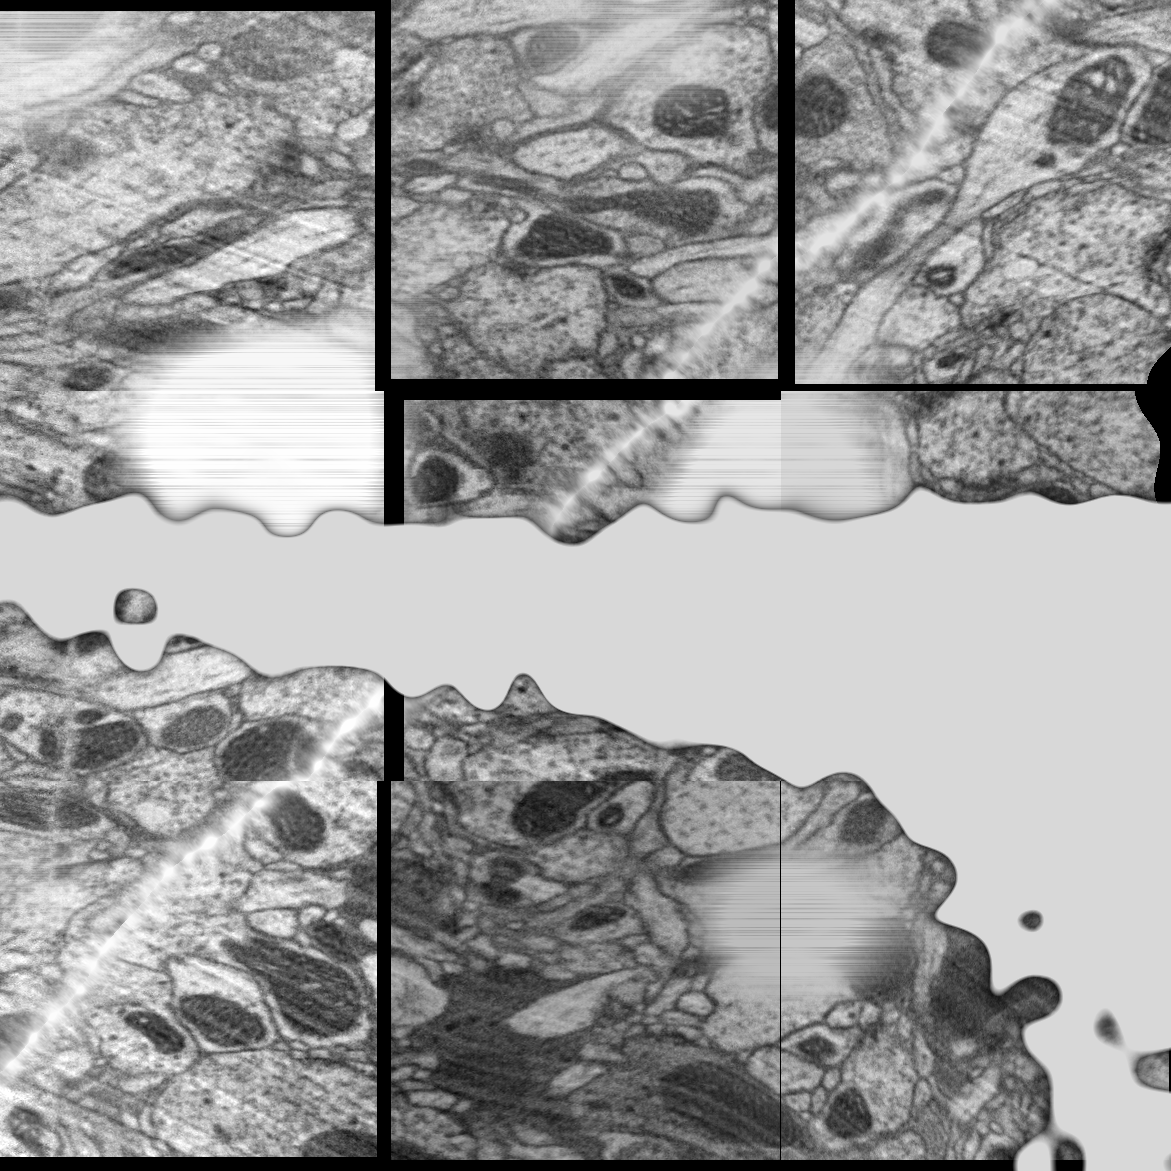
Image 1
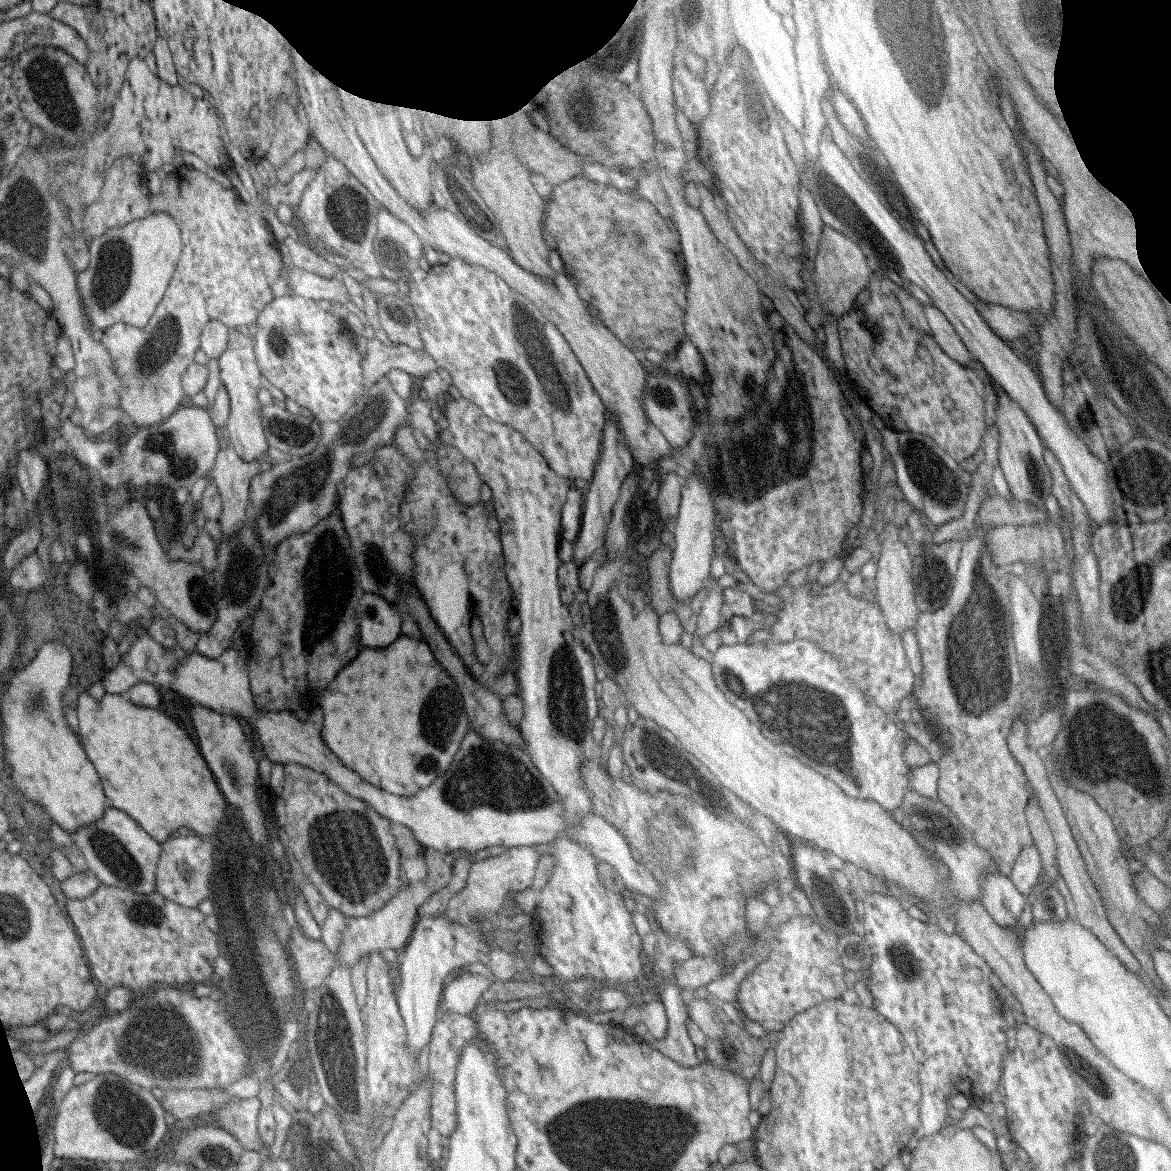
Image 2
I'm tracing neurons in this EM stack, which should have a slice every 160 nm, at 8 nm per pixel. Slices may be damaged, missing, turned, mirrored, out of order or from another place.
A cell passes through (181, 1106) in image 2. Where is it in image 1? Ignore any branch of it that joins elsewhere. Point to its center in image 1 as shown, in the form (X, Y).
(1003, 1117)

